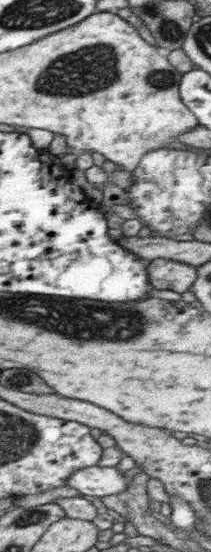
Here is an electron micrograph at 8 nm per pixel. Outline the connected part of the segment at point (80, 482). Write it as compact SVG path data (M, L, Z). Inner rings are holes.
M92 465L74 471L67 485L91 500L123 491L128 486L128 480L114 467Z

